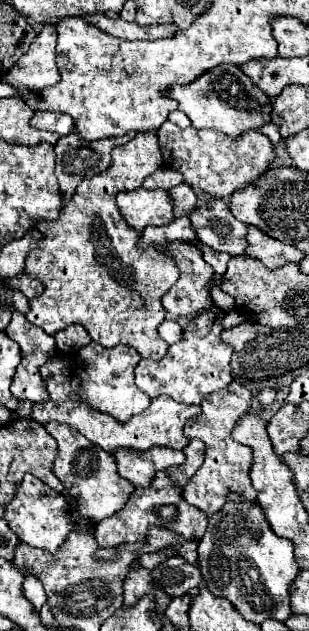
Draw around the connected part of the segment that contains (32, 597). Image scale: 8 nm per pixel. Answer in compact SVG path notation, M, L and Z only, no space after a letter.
M26 577L26 581L24 581L24 597L28 597L28 601L36 609L36 613L40 613L42 605L46 603L46 593L44 593L44 587L40 585L40 581L36 577Z

